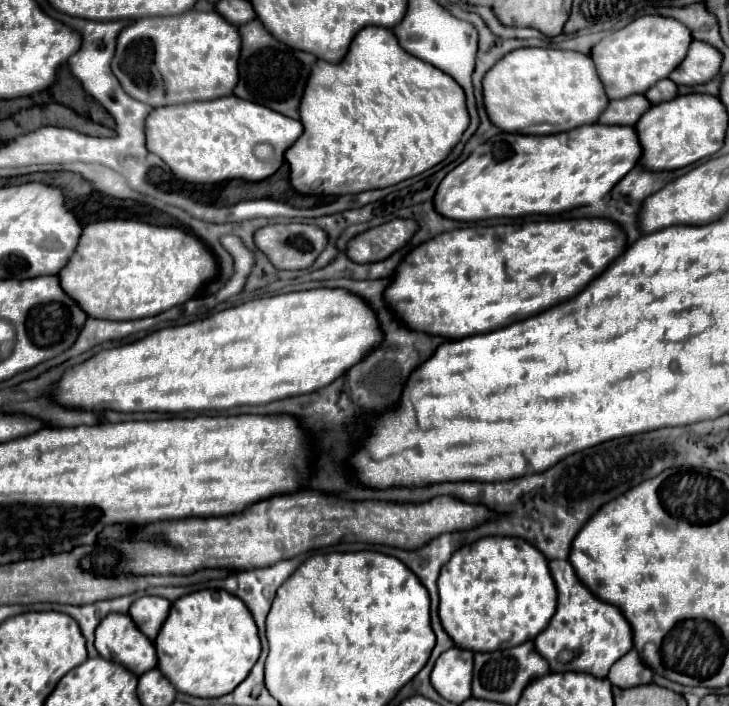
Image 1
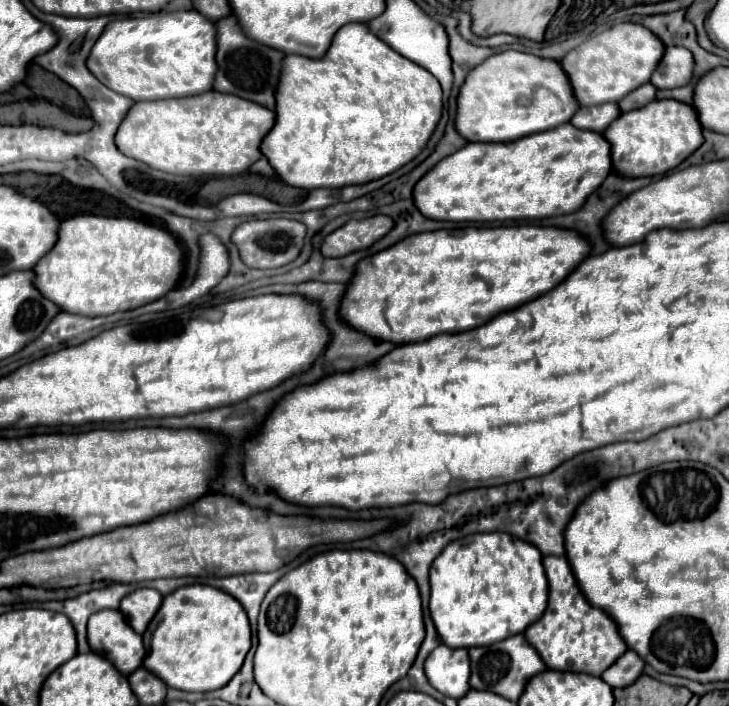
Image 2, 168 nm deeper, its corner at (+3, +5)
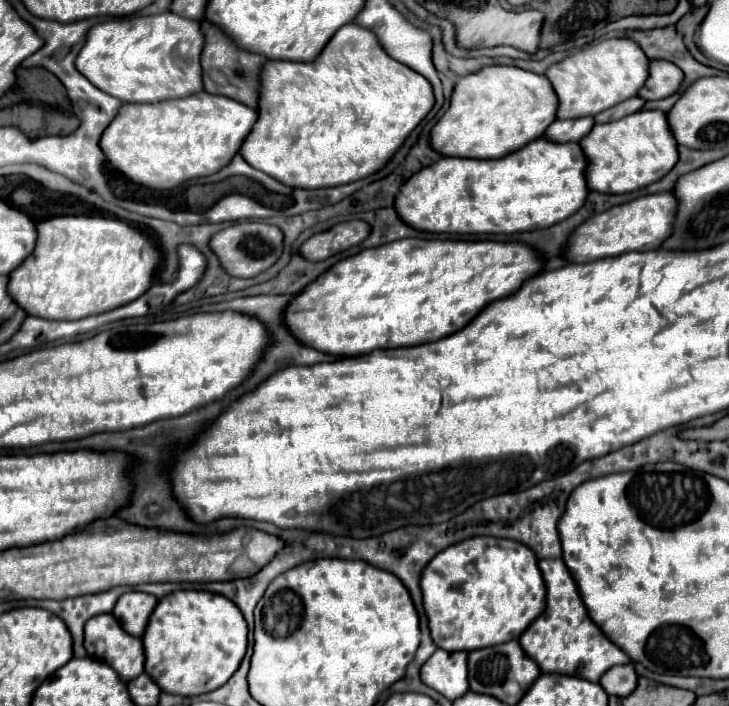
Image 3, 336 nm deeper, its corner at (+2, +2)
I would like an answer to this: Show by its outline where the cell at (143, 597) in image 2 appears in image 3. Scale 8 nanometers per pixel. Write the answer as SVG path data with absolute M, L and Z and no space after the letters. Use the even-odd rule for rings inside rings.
M128 592L120 596L112 614L120 620L120 624L124 624L126 632L132 632L132 636L142 638L148 618L154 612L156 604L158 604L158 598L152 594Z

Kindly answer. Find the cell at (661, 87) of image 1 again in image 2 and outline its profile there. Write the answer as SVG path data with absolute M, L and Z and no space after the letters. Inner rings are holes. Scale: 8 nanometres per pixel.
M651 83L641 85L639 89L631 91L627 97L623 97L621 101L617 101L617 105L619 105L621 113L639 109L639 107L643 107L643 105L647 105L647 103L651 103L651 101L655 99L655 91L657 91L657 89L655 89Z

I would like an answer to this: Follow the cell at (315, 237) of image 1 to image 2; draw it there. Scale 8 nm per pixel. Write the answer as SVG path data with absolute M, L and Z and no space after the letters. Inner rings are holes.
M251 219L231 233L231 243L239 249L241 261L251 269L275 269L291 263L305 239L305 225L291 219Z

